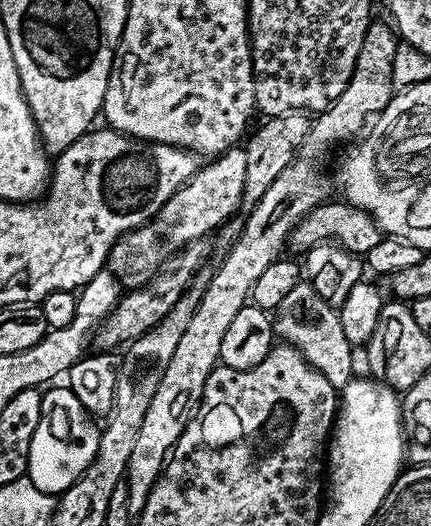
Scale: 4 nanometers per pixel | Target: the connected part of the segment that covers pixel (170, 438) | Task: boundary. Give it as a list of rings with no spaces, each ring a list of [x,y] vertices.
[[[378,21],[371,22],[369,29],[364,33],[364,41],[360,45],[360,57],[356,57],[356,69],[340,97],[329,107],[327,111],[321,112],[311,122],[308,137],[299,147],[297,155],[288,166],[284,173],[268,185],[268,193],[260,197],[260,201],[254,207],[249,208],[246,224],[242,227],[242,232],[238,235],[238,240],[230,247],[230,252],[222,259],[222,264],[218,269],[214,269],[210,277],[210,284],[202,295],[200,305],[188,321],[188,329],[180,337],[180,345],[176,345],[176,353],[172,353],[172,361],[168,361],[168,369],[164,369],[164,377],[160,377],[160,385],[148,405],[148,413],[144,413],[144,425],[140,425],[140,437],[136,437],[136,445],[132,448],[132,455],[128,457],[124,484],[129,491],[129,506],[134,509],[141,508],[150,496],[150,490],[154,487],[154,482],[162,473],[163,467],[166,466],[167,458],[174,446],[178,444],[178,438],[184,433],[191,415],[198,409],[198,403],[202,399],[202,394],[206,388],[208,377],[213,373],[214,368],[219,366],[220,360],[220,341],[224,341],[224,333],[228,333],[228,325],[232,325],[232,317],[240,313],[240,309],[247,302],[248,296],[253,292],[260,273],[268,269],[276,260],[283,258],[284,252],[288,247],[288,240],[291,231],[297,227],[299,221],[320,206],[321,203],[327,202],[332,187],[332,179],[325,175],[322,170],[326,167],[326,158],[330,155],[330,150],[337,143],[349,144],[357,140],[363,134],[364,128],[377,116],[378,112],[383,111],[388,105],[388,101],[396,93],[396,86],[393,81],[392,65],[399,49],[400,41],[396,32],[389,22]]]

